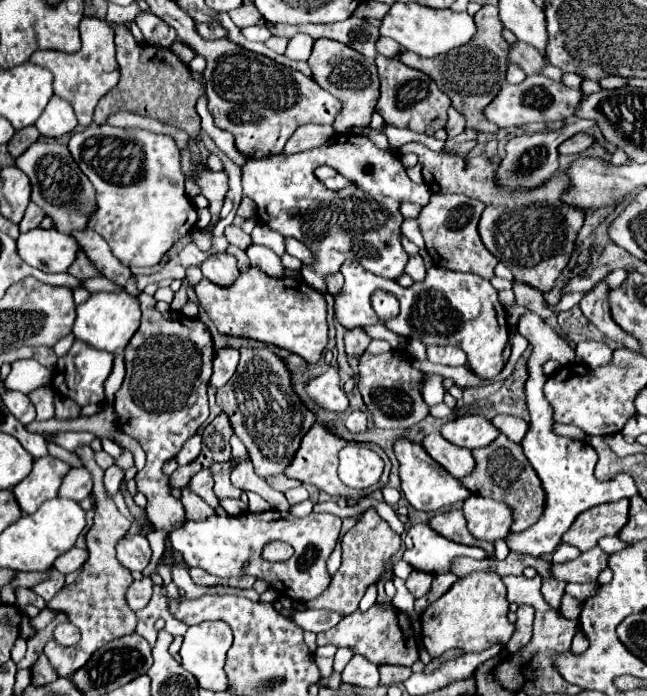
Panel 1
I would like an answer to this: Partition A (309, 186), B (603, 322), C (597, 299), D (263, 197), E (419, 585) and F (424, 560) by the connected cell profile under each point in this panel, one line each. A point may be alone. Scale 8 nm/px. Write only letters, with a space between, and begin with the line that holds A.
A D
B C
E
F

